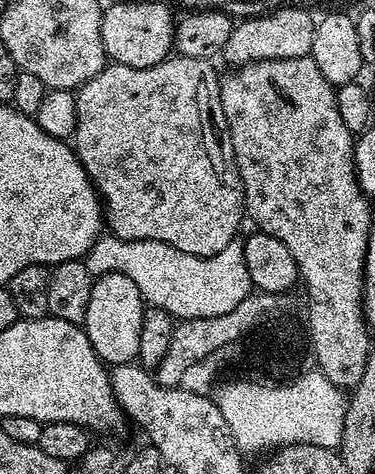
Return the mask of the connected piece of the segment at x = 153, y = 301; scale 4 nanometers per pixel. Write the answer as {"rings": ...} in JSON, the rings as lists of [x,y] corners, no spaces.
{"rings":[[[110,234],[100,235],[83,258],[86,269],[93,278],[104,276],[105,273],[121,273],[131,278],[141,291],[144,301],[148,305],[165,309],[177,320],[207,318],[231,312],[239,302],[253,290],[249,270],[245,265],[242,241],[236,240],[211,256],[197,256],[185,254],[177,250],[172,244],[157,242],[156,239],[123,240]]]}

